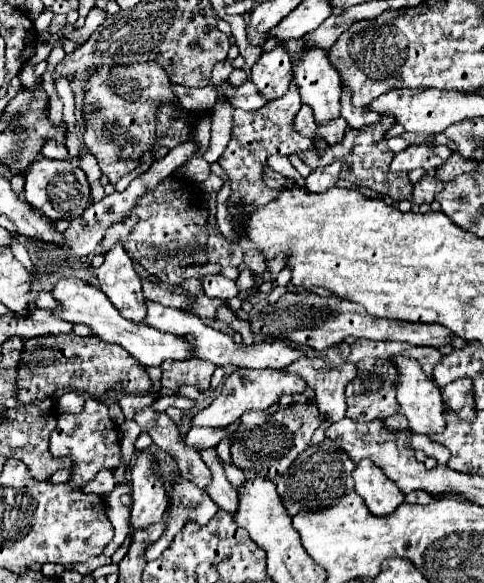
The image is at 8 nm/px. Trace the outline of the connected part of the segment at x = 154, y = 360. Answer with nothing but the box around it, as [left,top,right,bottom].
[53,277,195,367]

